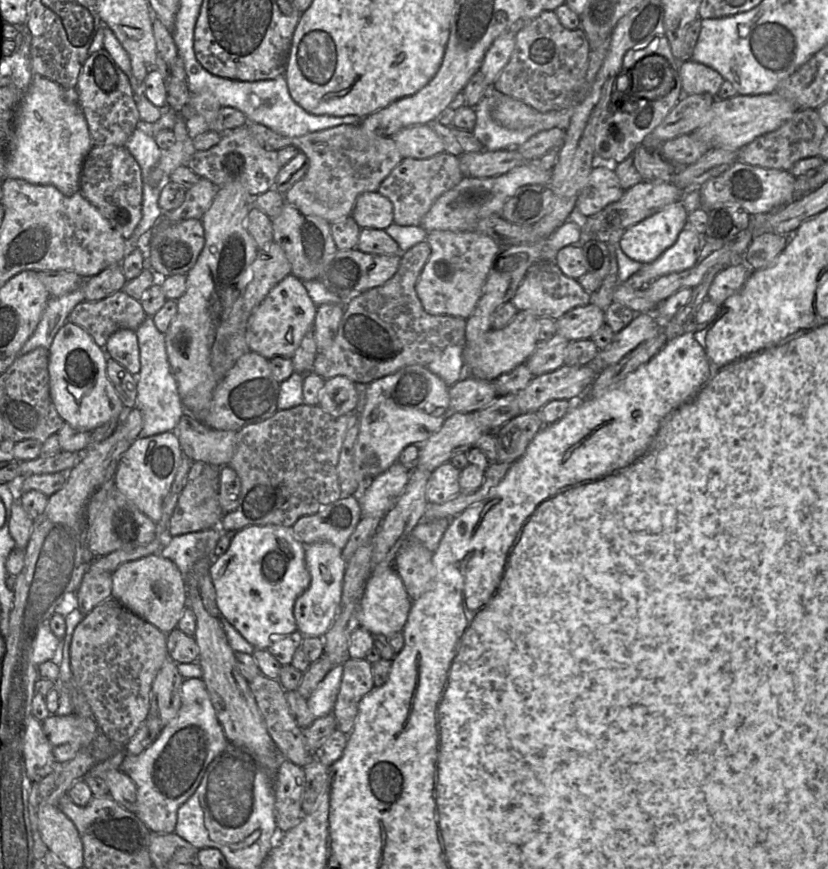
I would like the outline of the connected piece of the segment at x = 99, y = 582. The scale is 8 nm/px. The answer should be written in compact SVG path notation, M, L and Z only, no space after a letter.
M89 568L83 575L78 587L77 599L78 609L86 616L97 605L111 598L112 592L112 573L94 572Z

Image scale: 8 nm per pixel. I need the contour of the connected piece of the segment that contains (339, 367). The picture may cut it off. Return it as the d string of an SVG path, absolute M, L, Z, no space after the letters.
M426 241L416 244L401 253L397 272L384 285L369 289L349 300L332 344L317 352L312 372L325 380L345 376L354 383L369 384L406 366L415 364L427 366L445 348L464 343L466 319L451 315L431 315L424 310L417 296L416 283L430 254L431 247Z

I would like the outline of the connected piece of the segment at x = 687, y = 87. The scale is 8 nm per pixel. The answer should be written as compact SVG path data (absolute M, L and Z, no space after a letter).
M688 60L680 64L683 95L710 94L717 96L725 79L713 68Z

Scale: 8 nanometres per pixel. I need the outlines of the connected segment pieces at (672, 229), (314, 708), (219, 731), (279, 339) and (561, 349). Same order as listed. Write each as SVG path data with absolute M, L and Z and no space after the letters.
M681 201L674 202L646 219L628 227L619 240L619 247L630 259L648 264L671 247L679 233L688 226L688 212Z
M343 666L333 667L306 699L315 719L332 713L341 686L340 674L343 674Z
M201 678L184 679L181 684L181 707L177 715L162 729L150 747L139 755L126 754L120 766L120 770L127 774L137 787L135 814L151 832L159 834L175 832L179 807L194 794L208 765L223 752L228 743L204 681Z
M292 274L286 276L268 293L248 320L246 339L250 351L268 360L276 356L292 359L304 336L313 329L316 311L317 306L303 281Z
M555 334L551 339L539 342L524 363L533 376L540 376L565 365L566 350L570 341L561 335Z

